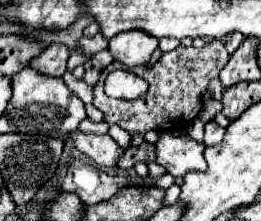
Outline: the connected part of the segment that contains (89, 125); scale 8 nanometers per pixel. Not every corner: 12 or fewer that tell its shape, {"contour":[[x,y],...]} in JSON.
{"contour":[[89,118],[79,124],[85,134],[107,134],[107,122],[95,124]]}

